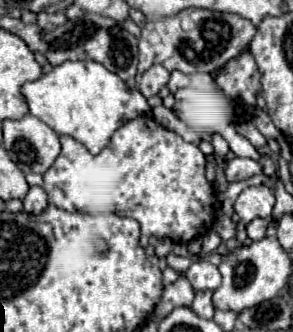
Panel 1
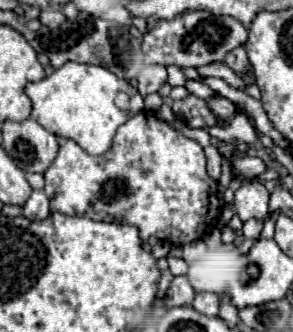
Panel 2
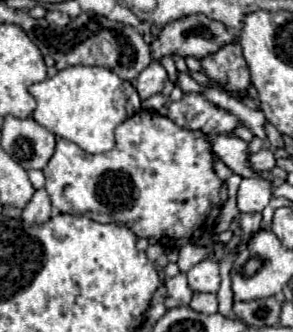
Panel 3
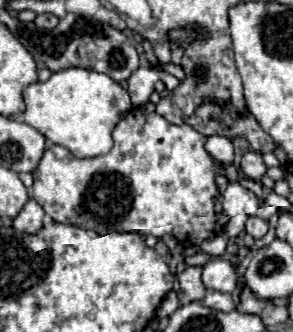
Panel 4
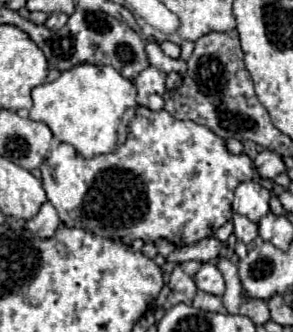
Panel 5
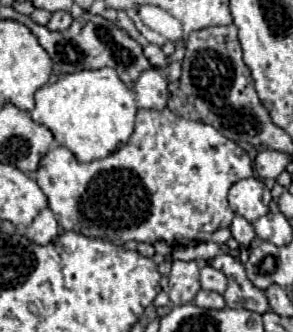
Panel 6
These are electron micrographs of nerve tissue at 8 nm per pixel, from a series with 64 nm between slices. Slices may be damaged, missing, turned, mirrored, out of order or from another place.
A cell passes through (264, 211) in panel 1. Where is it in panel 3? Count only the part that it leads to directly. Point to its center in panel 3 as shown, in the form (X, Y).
(255, 192)

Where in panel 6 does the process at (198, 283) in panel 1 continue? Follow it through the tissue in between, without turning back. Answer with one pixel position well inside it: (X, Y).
(213, 280)

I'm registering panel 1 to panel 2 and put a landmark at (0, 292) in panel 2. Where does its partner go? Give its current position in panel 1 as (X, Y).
(1, 291)

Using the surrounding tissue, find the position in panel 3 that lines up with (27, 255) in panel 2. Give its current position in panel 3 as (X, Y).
(25, 254)

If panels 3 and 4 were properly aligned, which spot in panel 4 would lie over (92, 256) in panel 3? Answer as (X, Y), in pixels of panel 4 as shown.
(102, 255)

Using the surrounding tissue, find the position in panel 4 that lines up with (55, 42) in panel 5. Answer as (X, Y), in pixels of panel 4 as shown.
(46, 43)

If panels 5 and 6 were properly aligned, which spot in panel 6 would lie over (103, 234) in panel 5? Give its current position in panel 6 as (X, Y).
(104, 233)

